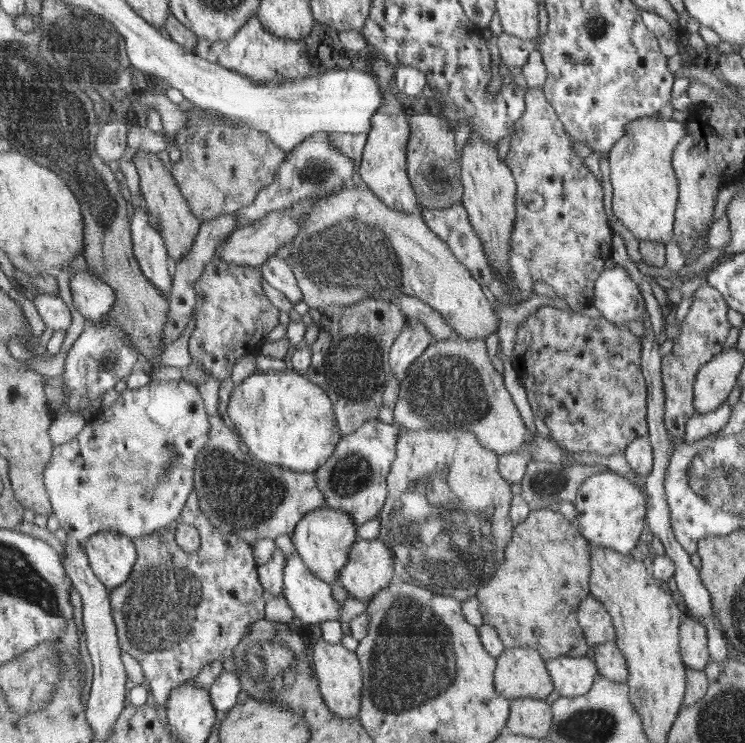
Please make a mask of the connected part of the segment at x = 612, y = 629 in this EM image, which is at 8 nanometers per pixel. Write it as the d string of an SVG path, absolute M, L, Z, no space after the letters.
M590 595L581 603L578 620L588 643L593 647L599 644L617 641L616 626L609 610L601 600Z

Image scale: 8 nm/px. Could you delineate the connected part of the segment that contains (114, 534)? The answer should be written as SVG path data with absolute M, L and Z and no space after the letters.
M103 531L85 542L89 562L105 587L112 591L129 580L138 552L134 539L117 531Z

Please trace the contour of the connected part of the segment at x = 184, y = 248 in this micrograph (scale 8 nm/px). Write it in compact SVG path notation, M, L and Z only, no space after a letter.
M139 149L135 153L133 161L140 179L140 192L145 198L145 205L148 207L154 221L159 224L158 229L165 238L171 262L176 264L192 251L203 222L197 218L197 215L193 214L189 201L177 184L176 177L172 174L171 169L161 162L161 158L157 156L157 153Z

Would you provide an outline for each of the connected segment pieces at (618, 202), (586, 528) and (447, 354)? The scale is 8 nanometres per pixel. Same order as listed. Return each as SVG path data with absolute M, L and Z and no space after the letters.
M644 117L634 120L626 127L626 135L617 140L617 144L613 146L613 150L609 156L610 165L610 182L613 188L612 208L613 214L621 223L634 235L637 241L647 240L649 242L659 242L665 245L671 240L671 224L675 223L676 204L680 196L680 182L677 180L676 172L672 166L672 156L675 154L675 148L679 146L679 142L685 138L685 136L695 136L688 133L688 126L683 122L677 122L677 120L662 120L660 117Z
M614 471L596 472L583 480L576 496L575 520L581 534L590 543L629 553L637 546L641 530L645 526L645 500L635 482Z
M457 336L432 342L399 384L393 414L401 432L423 428L471 430L481 445L499 456L521 452L521 445L529 438L529 430L505 388L503 374L492 364L488 351L485 338L471 340Z

